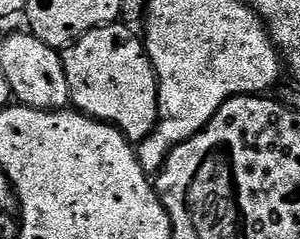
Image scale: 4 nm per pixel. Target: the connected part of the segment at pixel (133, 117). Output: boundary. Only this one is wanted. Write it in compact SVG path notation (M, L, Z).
M125 22L100 25L61 52L71 104L84 115L111 123L137 145L158 124L158 75L146 56L143 36Z

